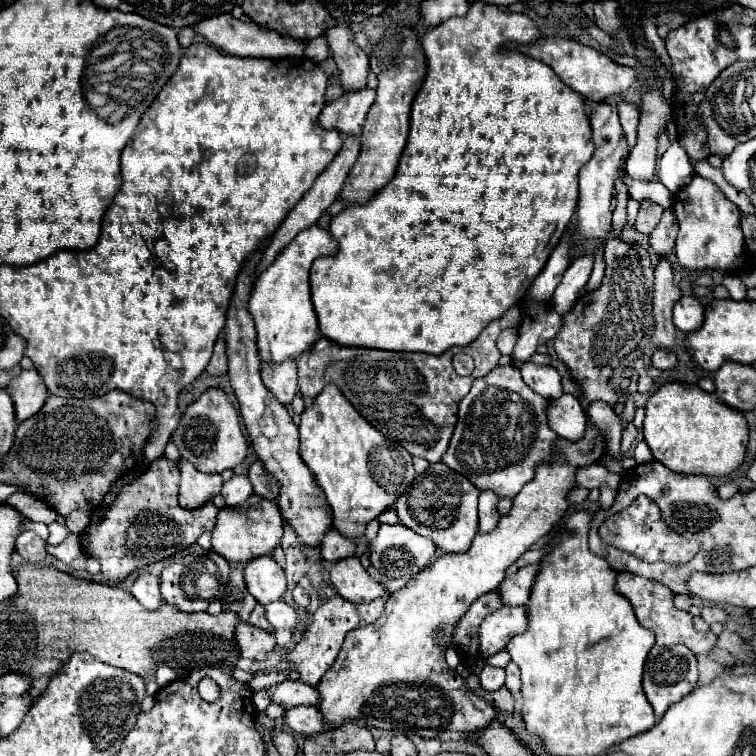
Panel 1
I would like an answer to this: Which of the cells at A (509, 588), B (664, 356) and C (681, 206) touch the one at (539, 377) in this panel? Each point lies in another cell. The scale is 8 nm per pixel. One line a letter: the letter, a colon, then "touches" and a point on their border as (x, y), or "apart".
A: apart
B: apart
C: apart

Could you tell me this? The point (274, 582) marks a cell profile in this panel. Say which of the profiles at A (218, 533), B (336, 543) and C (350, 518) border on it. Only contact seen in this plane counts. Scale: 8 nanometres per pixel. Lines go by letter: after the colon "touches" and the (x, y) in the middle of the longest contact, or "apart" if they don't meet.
A: touches (256, 557)
B: apart
C: apart

